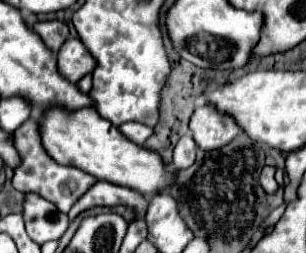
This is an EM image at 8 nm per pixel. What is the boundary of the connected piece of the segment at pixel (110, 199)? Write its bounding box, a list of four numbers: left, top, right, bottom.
[68,180,148,220]

